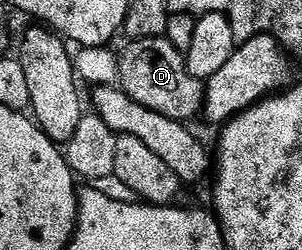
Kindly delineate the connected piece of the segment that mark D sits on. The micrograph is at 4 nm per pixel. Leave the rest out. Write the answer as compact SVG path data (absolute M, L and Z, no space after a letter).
M135 39L118 55L118 83L132 101L152 109L178 123L186 123L203 114L204 83L194 79L186 67L186 56L167 39Z

